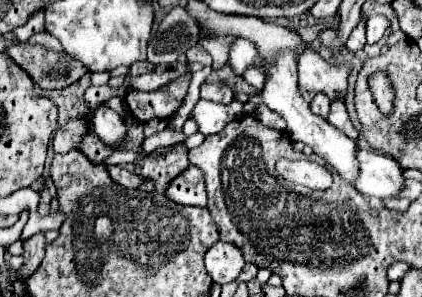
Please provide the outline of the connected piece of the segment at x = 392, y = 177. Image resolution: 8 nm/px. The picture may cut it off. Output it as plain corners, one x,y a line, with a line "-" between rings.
357,149
361,177
357,177
355,189
365,197
389,197
393,199
403,187
403,171
395,159
377,151

